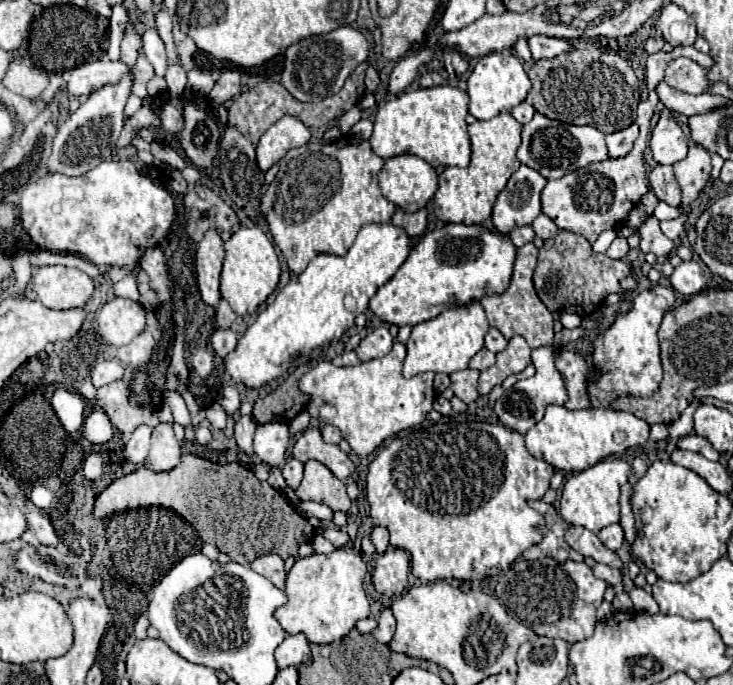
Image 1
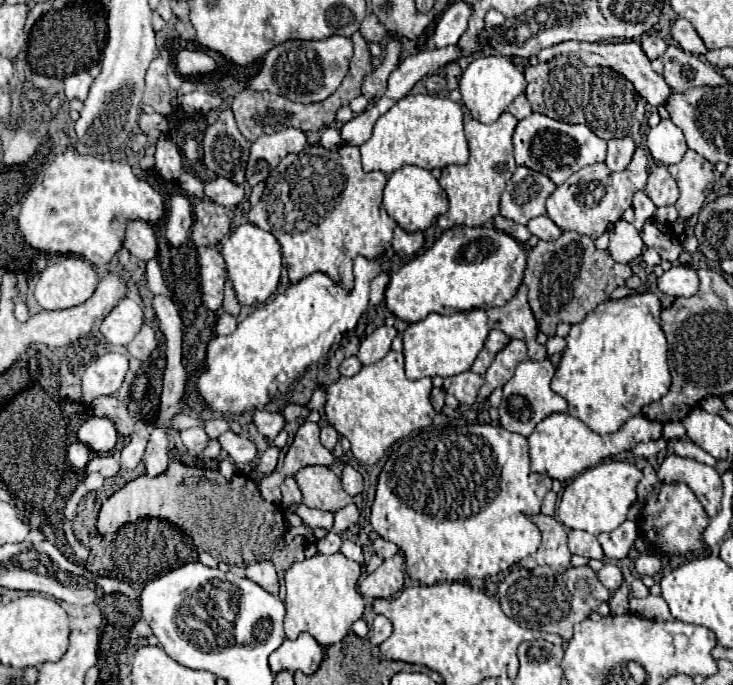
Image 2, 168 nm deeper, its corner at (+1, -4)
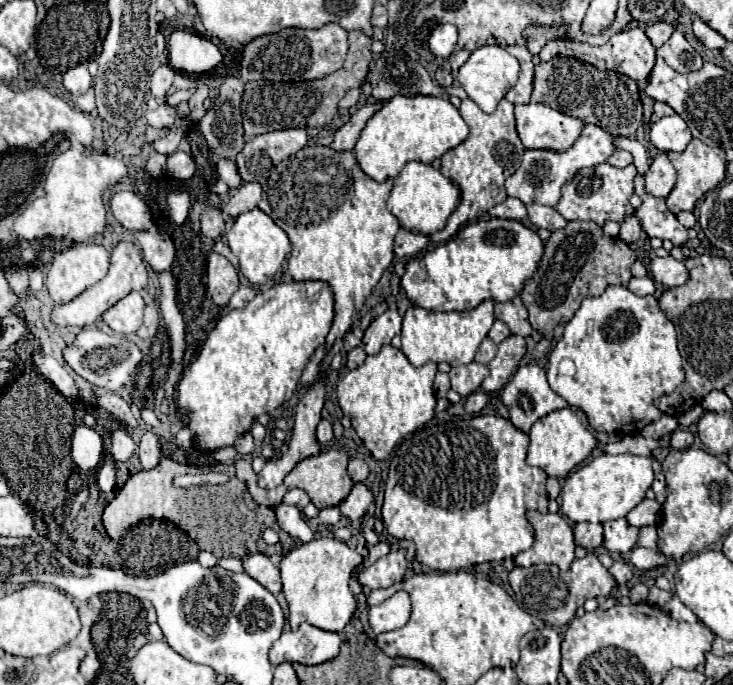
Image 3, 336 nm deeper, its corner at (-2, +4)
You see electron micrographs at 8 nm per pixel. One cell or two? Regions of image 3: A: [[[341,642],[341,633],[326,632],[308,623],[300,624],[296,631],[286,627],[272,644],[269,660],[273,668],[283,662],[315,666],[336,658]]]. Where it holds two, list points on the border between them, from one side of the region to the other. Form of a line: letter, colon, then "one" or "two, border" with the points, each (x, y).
A: one

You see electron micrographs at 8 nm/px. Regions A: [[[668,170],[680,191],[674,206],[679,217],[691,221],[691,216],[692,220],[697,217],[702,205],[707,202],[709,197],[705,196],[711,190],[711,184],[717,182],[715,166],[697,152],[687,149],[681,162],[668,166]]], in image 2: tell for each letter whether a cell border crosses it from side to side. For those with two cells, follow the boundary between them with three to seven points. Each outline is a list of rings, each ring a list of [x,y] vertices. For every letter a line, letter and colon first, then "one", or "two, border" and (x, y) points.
A: one

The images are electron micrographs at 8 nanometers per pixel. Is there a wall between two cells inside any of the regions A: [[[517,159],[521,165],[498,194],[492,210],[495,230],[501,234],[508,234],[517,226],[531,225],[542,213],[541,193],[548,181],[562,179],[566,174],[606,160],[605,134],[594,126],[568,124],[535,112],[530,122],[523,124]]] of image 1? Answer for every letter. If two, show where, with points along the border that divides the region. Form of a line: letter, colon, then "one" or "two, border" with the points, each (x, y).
A: two, border (521, 164), (524, 163), (533, 167), (548, 180)

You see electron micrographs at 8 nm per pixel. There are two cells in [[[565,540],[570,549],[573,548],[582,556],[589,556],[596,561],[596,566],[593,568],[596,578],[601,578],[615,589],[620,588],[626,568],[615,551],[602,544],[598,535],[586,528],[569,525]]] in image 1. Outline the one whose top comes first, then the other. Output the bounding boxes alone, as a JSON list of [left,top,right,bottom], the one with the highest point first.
[[565,525,626,572],[593,563,623,589]]

